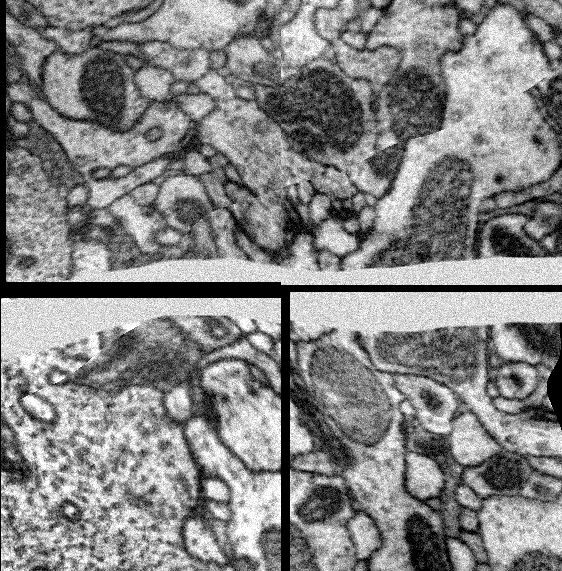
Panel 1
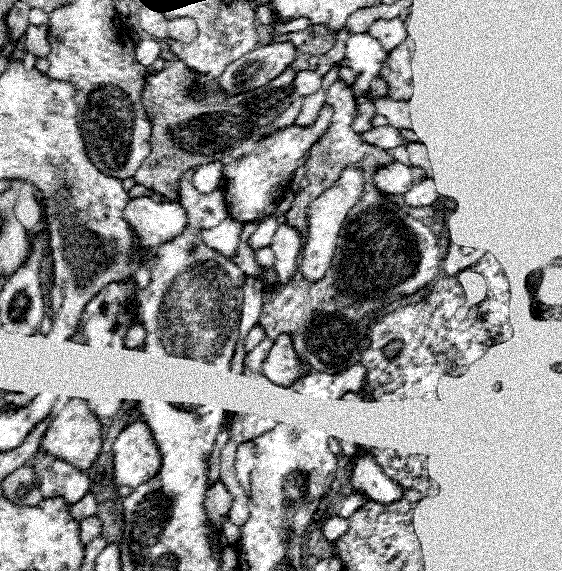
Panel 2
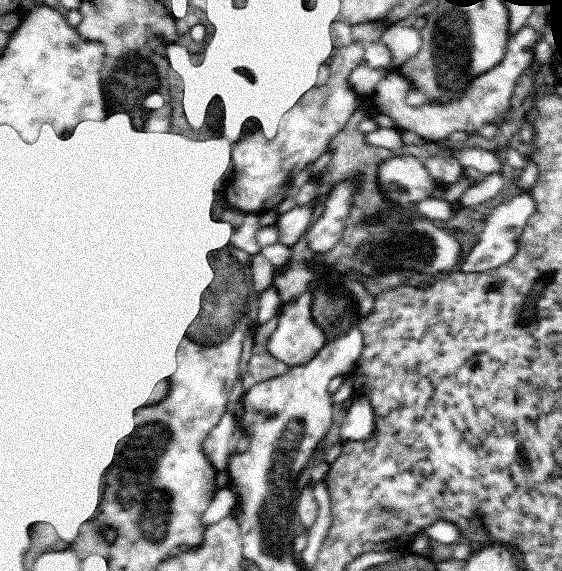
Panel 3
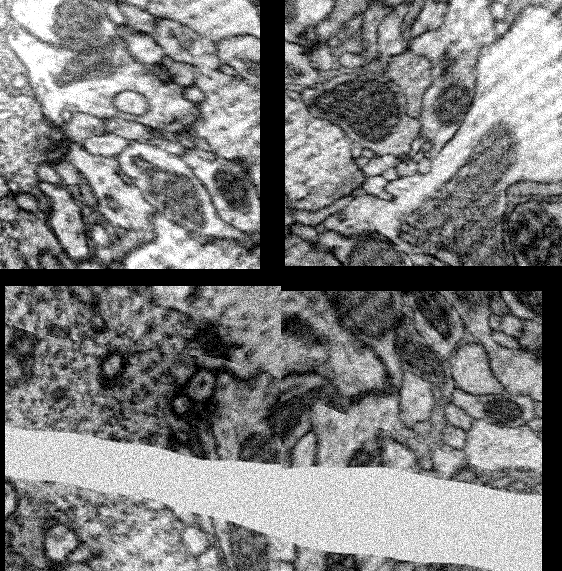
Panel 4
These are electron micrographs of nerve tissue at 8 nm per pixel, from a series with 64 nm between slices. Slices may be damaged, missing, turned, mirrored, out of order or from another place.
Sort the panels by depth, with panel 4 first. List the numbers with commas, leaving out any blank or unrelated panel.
4, 1, 3, 2

